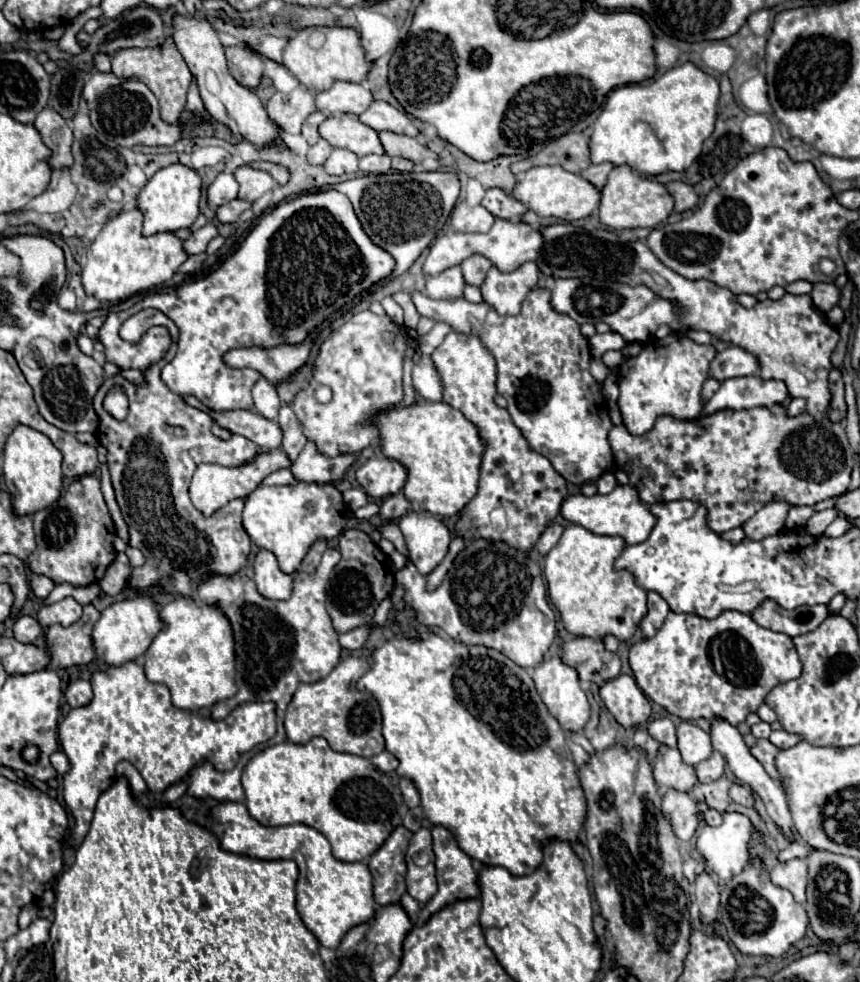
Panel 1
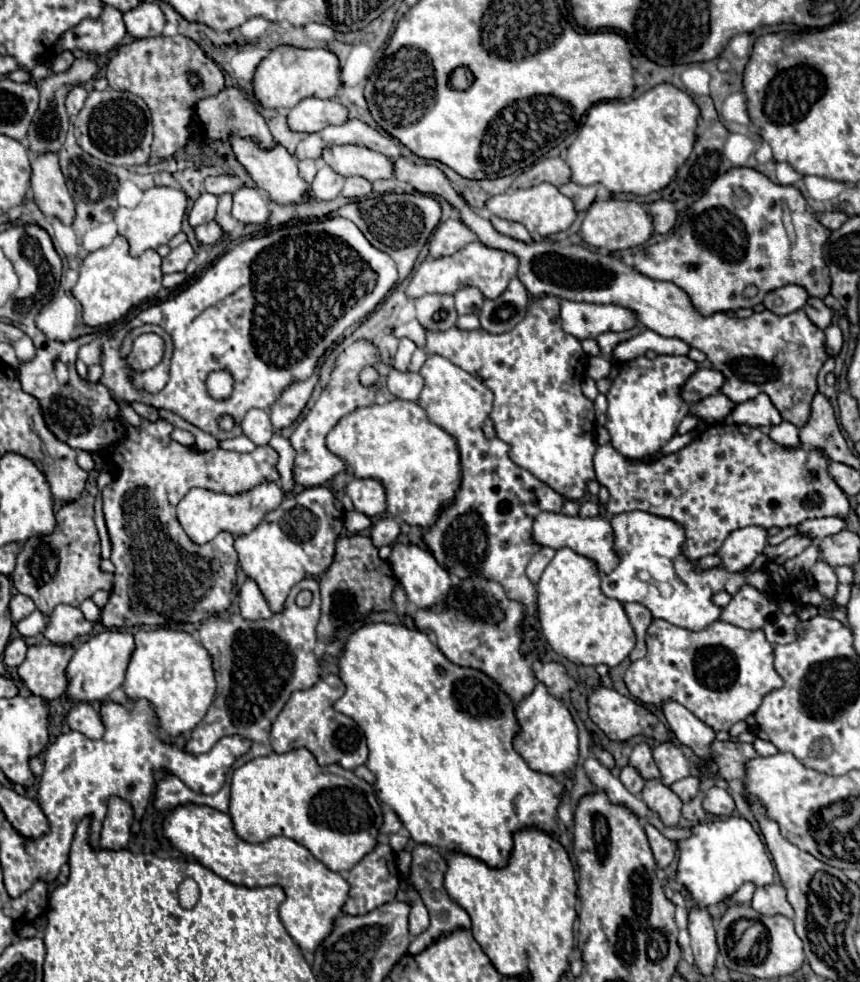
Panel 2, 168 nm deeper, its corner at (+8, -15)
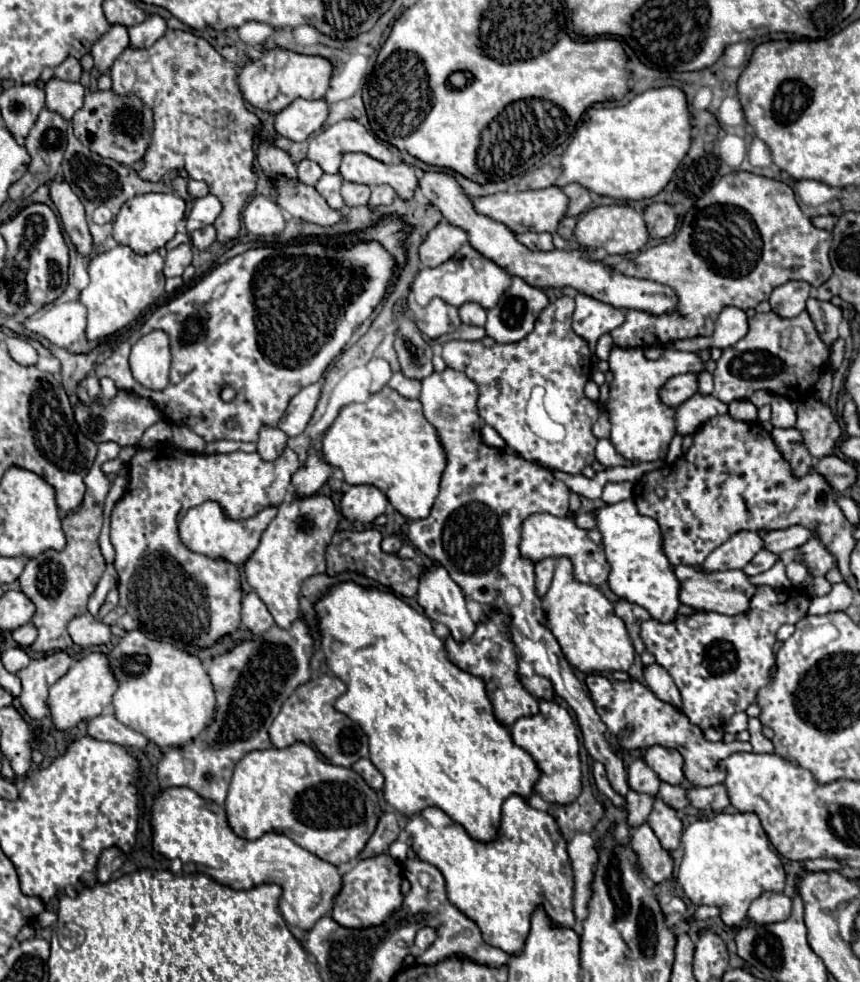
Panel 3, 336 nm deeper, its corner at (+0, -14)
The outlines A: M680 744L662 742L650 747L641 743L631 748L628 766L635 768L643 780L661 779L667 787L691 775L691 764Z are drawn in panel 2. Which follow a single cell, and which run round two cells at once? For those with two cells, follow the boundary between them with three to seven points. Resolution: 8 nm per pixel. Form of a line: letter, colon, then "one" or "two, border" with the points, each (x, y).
A: two, border (652, 747), (651, 758), (659, 772), (660, 778)

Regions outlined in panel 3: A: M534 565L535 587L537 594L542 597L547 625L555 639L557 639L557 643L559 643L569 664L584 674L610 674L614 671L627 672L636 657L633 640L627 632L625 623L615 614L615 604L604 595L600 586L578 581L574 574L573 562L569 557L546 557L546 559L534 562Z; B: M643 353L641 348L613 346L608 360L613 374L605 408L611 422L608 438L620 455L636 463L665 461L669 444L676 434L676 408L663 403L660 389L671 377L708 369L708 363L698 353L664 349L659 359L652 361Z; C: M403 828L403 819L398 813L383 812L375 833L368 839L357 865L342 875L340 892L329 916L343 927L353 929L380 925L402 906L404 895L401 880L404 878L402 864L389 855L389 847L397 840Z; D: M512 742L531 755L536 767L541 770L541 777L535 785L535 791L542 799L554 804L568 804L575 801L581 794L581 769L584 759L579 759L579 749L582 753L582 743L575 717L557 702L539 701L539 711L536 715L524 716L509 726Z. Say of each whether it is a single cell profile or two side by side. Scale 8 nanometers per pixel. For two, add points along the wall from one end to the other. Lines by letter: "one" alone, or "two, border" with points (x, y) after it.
A: two, border (558, 558), (550, 584), (542, 598)
B: one
C: two, border (387, 852), (373, 856), (360, 858)
D: one

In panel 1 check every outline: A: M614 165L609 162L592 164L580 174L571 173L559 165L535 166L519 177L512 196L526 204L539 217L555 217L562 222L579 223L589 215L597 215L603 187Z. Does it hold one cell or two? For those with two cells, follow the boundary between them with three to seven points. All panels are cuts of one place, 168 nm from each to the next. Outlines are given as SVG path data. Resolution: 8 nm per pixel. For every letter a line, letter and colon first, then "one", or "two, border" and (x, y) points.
A: two, border (580, 173), (590, 182), (601, 190)

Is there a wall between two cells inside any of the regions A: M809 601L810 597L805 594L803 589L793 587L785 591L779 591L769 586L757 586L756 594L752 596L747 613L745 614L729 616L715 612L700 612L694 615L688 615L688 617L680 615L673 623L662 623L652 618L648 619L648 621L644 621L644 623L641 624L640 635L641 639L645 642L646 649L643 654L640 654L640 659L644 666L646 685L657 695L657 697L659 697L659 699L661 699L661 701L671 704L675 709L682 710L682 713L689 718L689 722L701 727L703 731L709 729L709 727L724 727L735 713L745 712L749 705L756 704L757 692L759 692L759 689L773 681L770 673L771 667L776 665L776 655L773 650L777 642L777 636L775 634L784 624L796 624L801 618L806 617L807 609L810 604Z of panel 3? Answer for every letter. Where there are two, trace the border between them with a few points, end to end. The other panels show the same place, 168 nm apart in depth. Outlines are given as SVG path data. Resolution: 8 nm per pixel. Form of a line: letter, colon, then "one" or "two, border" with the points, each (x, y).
A: two, border (644, 667), (653, 663), (658, 664), (670, 676), (680, 694), (682, 709)

